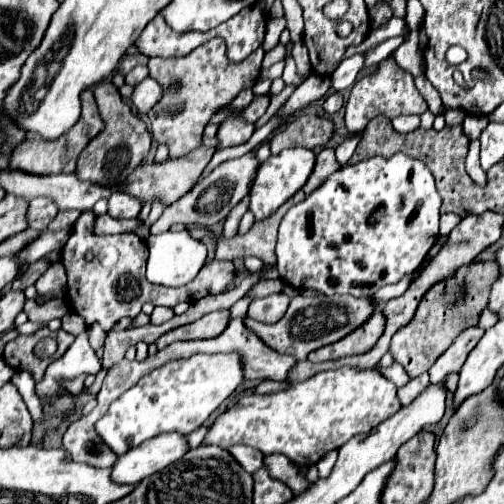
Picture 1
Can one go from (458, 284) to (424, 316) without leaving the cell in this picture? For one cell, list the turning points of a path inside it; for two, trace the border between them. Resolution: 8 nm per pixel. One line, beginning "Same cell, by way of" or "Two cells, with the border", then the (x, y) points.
Same cell, by way of (424, 311)

